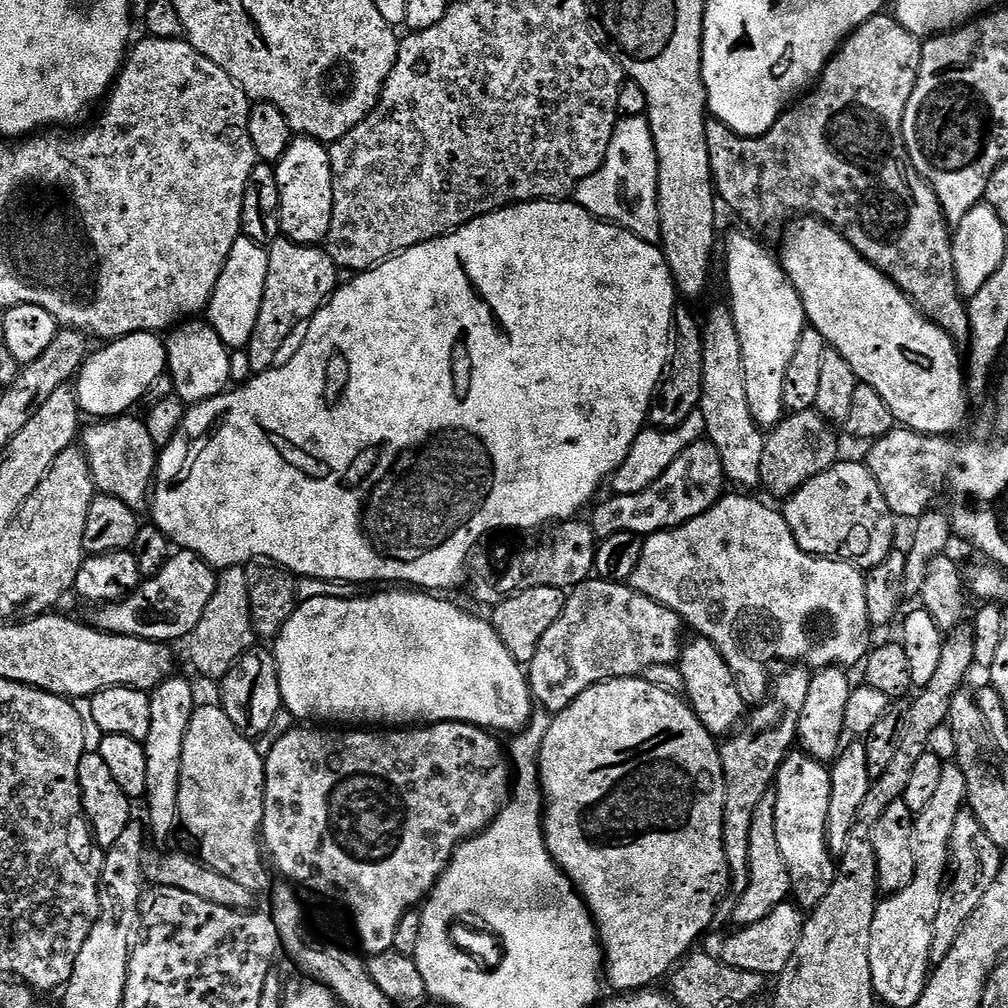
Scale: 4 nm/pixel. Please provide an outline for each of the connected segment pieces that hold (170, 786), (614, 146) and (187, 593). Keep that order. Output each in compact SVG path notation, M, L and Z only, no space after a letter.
M173 676L164 680L151 694L150 733L143 741L146 750L146 796L148 804L149 833L160 844L166 843L178 826L178 786L181 782L182 745L185 741L189 720L196 709L194 690L191 684Z
M647 115L626 116L617 123L602 166L576 187L574 200L591 216L626 228L646 242L660 244L658 158Z
M177 551L169 555L166 566L158 575L147 577L132 595L115 604L97 607L95 627L115 636L133 636L157 642L191 637L214 596L217 577L212 565L202 557L192 552Z

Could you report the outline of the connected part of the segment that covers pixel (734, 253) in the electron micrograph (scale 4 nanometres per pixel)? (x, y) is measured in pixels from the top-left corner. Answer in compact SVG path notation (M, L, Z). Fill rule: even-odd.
M747 231L736 232L728 240L728 296L734 314L734 326L738 326L738 342L742 342L742 366L746 370L746 398L750 401L750 414L761 429L771 430L784 419L782 385L786 383L786 366L798 350L798 338L804 333L806 317L802 298L785 274L779 259L772 256Z

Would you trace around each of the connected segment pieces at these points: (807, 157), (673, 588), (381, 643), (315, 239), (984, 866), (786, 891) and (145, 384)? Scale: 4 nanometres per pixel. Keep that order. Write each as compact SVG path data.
M881 14L870 18L862 26L858 26L858 30L854 30L851 36L840 45L840 49L832 55L831 60L828 61L828 65L824 68L824 73L821 74L819 80L816 81L814 87L811 89L810 94L805 95L803 98L797 99L795 103L791 105L787 110L783 112L782 115L774 122L774 126L770 126L770 130L766 130L766 134L761 136L740 136L734 130L727 128L721 120L715 118L706 119L706 150L710 154L710 166L712 167L712 183L714 185L714 191L724 204L732 212L737 212L746 223L749 224L747 227L752 228L764 228L767 224L780 224L785 223L784 212L796 211L796 214L811 214L813 217L819 218L828 224L832 228L835 228L837 232L843 232L845 238L850 242L850 246L854 246L854 250L858 250L858 254L862 254L869 260L871 264L880 271L883 276L888 277L888 279L893 280L904 293L908 295L909 300L932 321L933 324L938 325L943 332L948 336L951 336L953 340L957 342L967 341L968 338L968 310L966 307L965 297L960 295L959 288L956 287L956 277L952 275L952 242L950 239L950 225L946 217L944 217L944 212L940 209L940 203L938 198L934 194L934 190L929 184L921 178L918 174L918 170L912 168L912 164L908 161L908 151L904 145L904 111L906 110L906 102L910 102L910 94L914 94L914 86L918 82L918 74L920 73L920 49L922 47L921 41L914 34L910 34L910 30L906 30L901 26L899 22L896 21L895 15L892 14Z
M725 494L721 496L706 514L686 522L681 528L671 528L668 532L656 532L653 536L647 537L642 550L642 558L638 558L638 566L634 566L630 586L636 592L641 592L646 598L653 600L655 604L666 606L680 615L689 629L693 628L693 633L704 636L726 658L730 670L736 676L738 690L742 694L745 705L759 706L764 703L770 692L770 676L768 680L768 667L775 660L792 660L788 662L806 662L807 667L812 670L821 670L833 666L849 666L848 664L859 665L867 657L870 651L868 644L868 632L870 625L868 615L866 614L866 579L865 573L857 568L855 564L850 564L846 560L825 560L822 556L811 556L806 554L798 546L794 534L790 534L790 526L786 526L786 518L783 511L771 508L768 504L763 504L760 500L751 500L751 495L740 494L744 496L731 496Z
M424 590L396 591L400 592L380 592L377 596L357 594L351 600L320 597L304 603L297 603L296 612L286 622L286 626L282 626L279 636L274 641L280 693L284 699L283 707L288 710L289 714L300 722L323 722L328 726L375 726L380 730L404 730L409 726L455 722L457 724L477 724L478 727L489 729L496 734L523 732L534 715L532 689L528 687L525 669L512 657L510 650L506 650L502 638L492 629L491 623L487 619L479 620L478 617L463 612L458 605L451 604L448 600L439 600L436 597L439 595L429 594Z
M296 136L275 165L280 191L280 231L295 244L323 245L334 210L334 178L328 148L308 136Z
M961 808L958 818L954 818L954 834L952 835L952 851L950 853L950 879L947 881L944 893L938 902L938 914L934 914L932 923L932 945L930 946L929 961L933 965L940 964L946 954L950 954L950 946L958 942L958 934L962 934L962 926L978 910L978 902L990 886L994 886L994 878L1002 867L1002 853L990 842L986 830L978 822L972 809Z
M768 792L762 802L758 802L758 810L754 810L754 822L750 822L750 846L748 847L748 885L736 900L736 909L732 911L731 923L745 928L754 922L762 922L766 914L774 910L774 906L785 903L789 899L792 887L790 874L786 870L786 858L782 858L782 850L778 850L778 822L774 818L776 809L776 793Z
M135 332L105 343L85 360L74 381L76 401L85 417L115 418L131 413L139 400L147 397L150 385L165 375L168 367L168 349L155 332Z

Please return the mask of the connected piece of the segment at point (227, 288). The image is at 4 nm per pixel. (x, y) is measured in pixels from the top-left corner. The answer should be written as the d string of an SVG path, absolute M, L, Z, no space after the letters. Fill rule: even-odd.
M247 238L234 242L206 309L207 323L212 325L218 338L222 338L229 350L244 350L248 347L254 326L258 322L258 310L262 306L267 269L268 253L265 245L255 244Z

